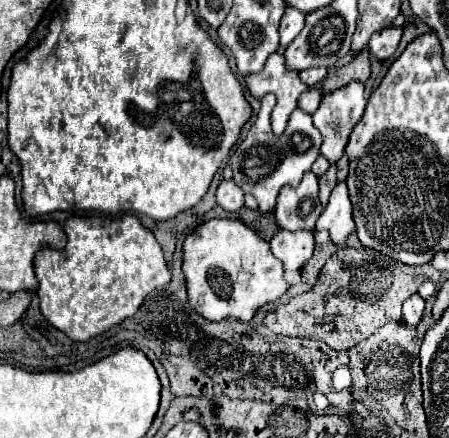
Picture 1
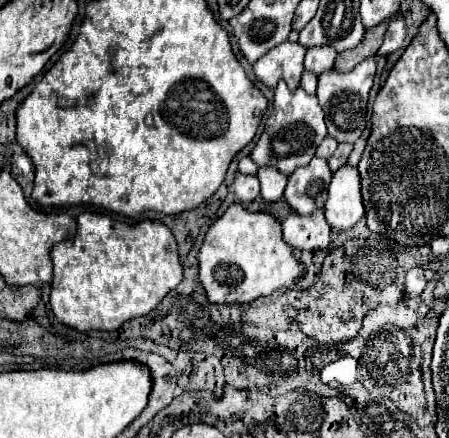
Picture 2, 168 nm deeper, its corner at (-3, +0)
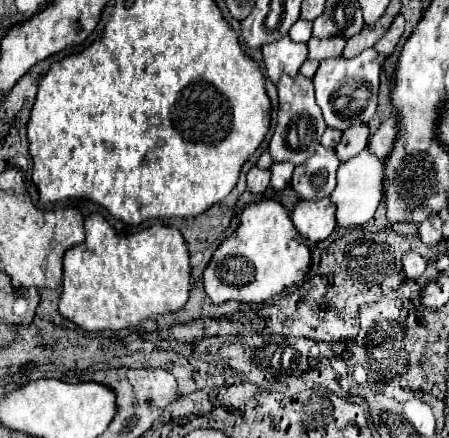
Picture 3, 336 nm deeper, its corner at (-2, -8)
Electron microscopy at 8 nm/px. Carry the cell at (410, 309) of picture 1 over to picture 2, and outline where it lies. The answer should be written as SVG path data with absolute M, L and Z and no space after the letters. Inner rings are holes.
M411 268L407 274L407 282L405 282L405 294L409 298L417 298L423 288L425 288L425 276L423 276L423 268Z

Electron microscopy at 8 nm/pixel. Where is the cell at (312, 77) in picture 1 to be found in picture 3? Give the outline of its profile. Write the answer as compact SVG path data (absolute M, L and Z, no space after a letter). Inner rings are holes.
M312 36L308 40L308 58L310 60L326 60L326 58L336 58L342 54L346 40L342 36L332 36L330 40L318 40Z

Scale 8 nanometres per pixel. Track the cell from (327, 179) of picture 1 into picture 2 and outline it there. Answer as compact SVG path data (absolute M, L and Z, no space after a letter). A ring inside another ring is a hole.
M339 144L339 146L337 146L335 154L329 158L329 168L331 168L331 172L337 172L337 170L347 162L351 150L353 150L351 144Z

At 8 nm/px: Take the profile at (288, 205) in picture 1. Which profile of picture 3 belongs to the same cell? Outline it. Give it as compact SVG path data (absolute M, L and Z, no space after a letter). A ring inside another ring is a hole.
M322 148L314 152L314 156L294 168L292 186L298 192L300 200L320 200L328 196L336 186L336 170L340 160L334 148Z

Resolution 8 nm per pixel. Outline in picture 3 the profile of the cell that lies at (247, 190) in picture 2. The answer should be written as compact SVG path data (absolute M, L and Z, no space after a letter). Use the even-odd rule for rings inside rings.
M254 166L248 172L248 190L252 192L264 192L270 184L270 168L258 168Z

